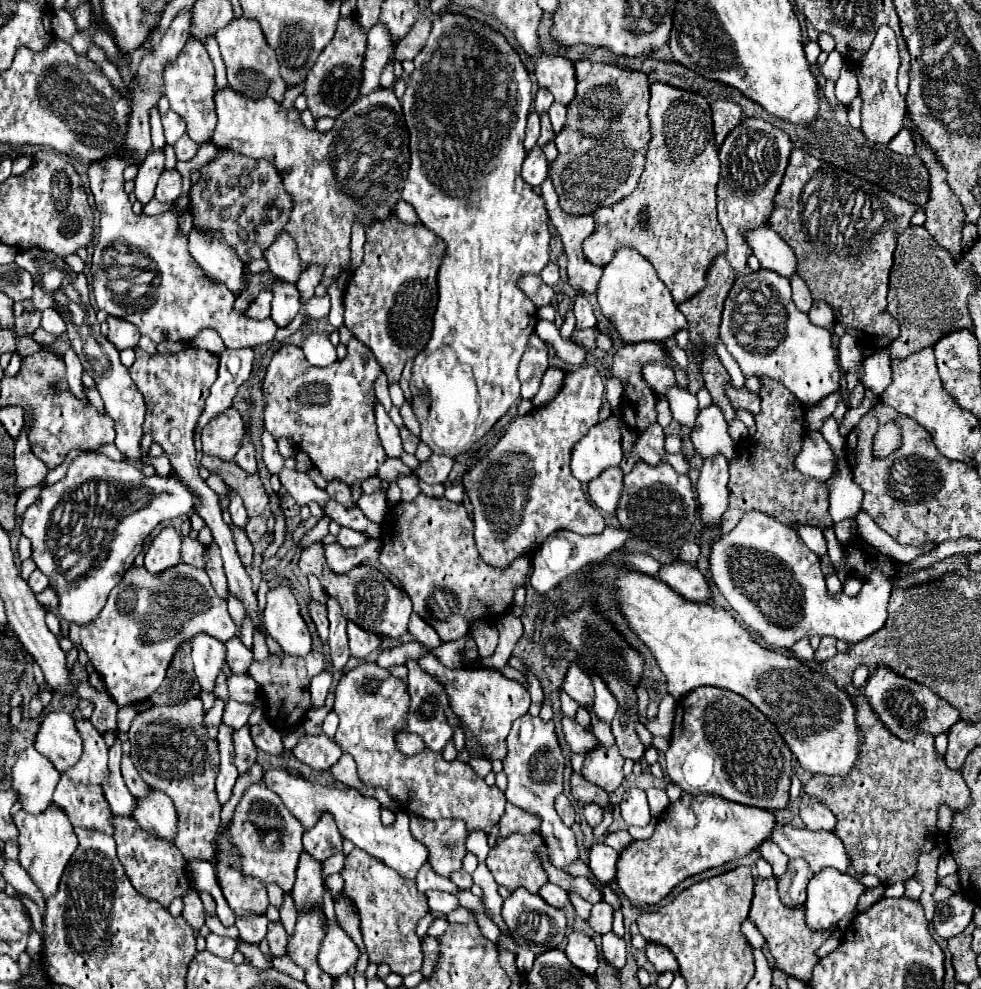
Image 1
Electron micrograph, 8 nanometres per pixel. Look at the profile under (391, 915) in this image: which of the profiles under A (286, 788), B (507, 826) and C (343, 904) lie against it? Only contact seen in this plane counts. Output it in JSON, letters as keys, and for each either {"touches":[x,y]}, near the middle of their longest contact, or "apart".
{"A":{"touches":[384,863]},"B":"apart","C":{"touches":[356,911]}}

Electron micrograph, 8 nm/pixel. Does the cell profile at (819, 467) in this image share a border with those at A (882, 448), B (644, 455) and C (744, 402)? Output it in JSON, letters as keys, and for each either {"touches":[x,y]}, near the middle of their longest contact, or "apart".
{"A":"apart","B":"apart","C":"apart"}

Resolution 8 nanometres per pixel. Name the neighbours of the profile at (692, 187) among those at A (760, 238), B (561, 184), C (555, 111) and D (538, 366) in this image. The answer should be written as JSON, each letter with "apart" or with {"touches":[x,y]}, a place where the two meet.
{"A":"apart","B":{"touches":[644,156]},"C":"apart","D":"apart"}

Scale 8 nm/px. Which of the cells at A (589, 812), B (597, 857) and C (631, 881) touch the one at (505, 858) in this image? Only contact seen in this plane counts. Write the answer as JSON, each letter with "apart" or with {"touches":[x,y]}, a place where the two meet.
{"A":"apart","B":"apart","C":"apart"}

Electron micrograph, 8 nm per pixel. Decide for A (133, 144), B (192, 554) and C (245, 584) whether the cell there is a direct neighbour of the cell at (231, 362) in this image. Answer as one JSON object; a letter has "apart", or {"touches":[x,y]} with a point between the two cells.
{"A":{"touches":[239,348]},"B":"apart","C":{"touches":[208,393]}}

